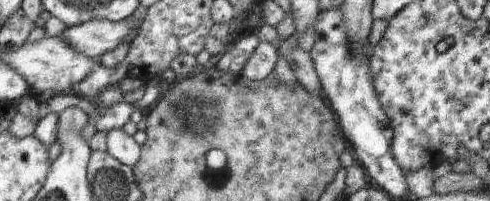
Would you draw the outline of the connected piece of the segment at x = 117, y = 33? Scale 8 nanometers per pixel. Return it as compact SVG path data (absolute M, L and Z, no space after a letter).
M131 18L116 23L91 19L77 26L67 27L60 37L74 51L95 61L112 51L121 41L133 40L136 34L132 34L132 26Z

